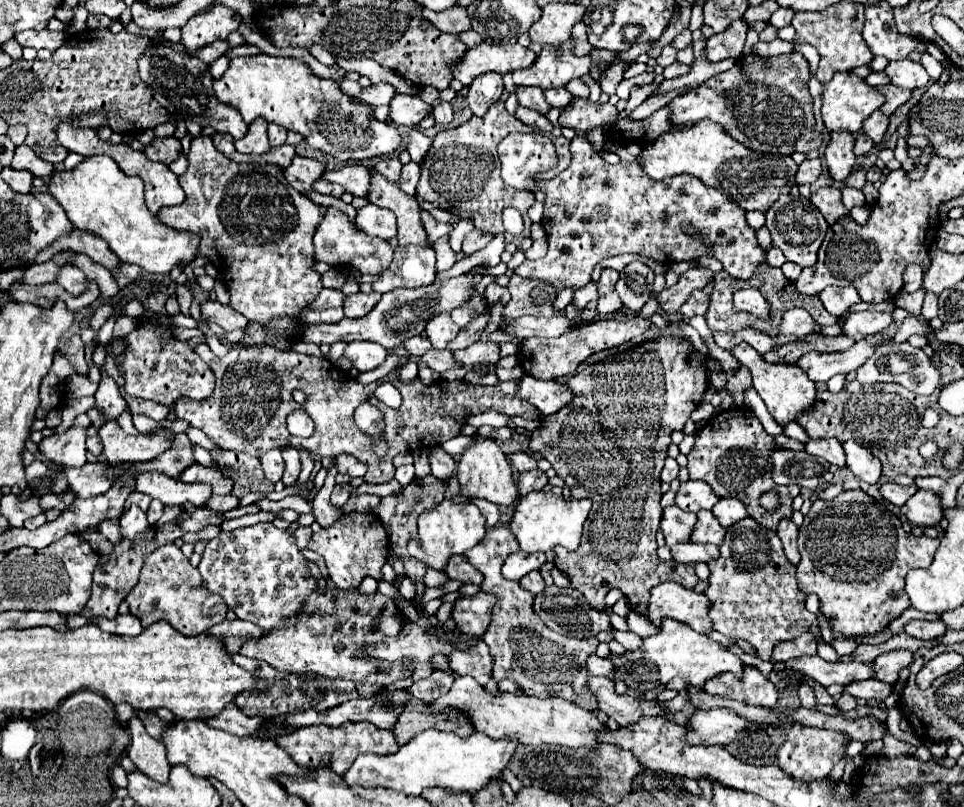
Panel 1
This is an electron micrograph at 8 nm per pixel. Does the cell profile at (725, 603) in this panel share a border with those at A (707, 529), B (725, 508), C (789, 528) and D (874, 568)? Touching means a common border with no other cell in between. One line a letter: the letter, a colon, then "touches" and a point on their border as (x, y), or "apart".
A: touches (723, 538)
B: touches (736, 521)
C: touches (783, 549)
D: touches (797, 582)

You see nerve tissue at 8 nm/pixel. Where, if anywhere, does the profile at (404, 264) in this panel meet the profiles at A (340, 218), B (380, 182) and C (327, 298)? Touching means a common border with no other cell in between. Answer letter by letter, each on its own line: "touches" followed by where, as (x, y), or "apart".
A: touches (389, 263)
B: touches (414, 244)
C: apart

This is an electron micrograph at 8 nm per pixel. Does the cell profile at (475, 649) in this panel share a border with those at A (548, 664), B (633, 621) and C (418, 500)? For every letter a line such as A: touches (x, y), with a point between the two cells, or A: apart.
A: touches (490, 653)
B: apart
C: apart

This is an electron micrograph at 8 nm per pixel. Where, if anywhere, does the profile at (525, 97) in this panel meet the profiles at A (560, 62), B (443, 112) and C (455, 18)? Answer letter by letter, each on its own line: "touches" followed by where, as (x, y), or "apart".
A: touches (531, 85)
B: apart
C: apart

